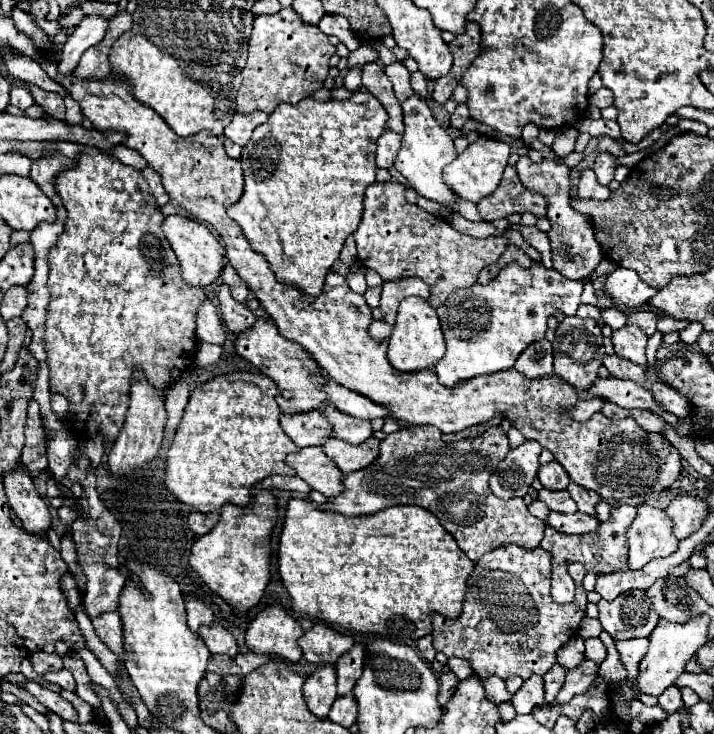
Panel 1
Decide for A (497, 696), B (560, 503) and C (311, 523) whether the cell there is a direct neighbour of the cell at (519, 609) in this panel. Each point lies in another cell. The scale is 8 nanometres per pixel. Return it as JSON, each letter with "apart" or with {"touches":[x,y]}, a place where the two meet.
{"A":{"touches":[494,675]},"B":"apart","C":{"touches":[461,605]}}

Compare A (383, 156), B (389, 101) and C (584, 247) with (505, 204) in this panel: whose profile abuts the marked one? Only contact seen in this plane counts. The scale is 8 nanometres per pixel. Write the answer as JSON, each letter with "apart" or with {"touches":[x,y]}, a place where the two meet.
{"A":"apart","B":"apart","C":{"touches":[531,189]}}

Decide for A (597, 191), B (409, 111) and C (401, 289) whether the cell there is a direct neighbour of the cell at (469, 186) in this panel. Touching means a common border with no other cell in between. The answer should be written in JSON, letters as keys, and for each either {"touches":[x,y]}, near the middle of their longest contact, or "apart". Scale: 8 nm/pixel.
{"A":"apart","B":{"touches":[445,181]},"C":"apart"}

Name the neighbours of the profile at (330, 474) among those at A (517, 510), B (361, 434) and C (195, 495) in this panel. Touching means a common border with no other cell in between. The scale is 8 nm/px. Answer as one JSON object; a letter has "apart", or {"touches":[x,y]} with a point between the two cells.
{"A":{"touches":[341,491]},"B":"apart","C":{"touches":[288,464]}}

